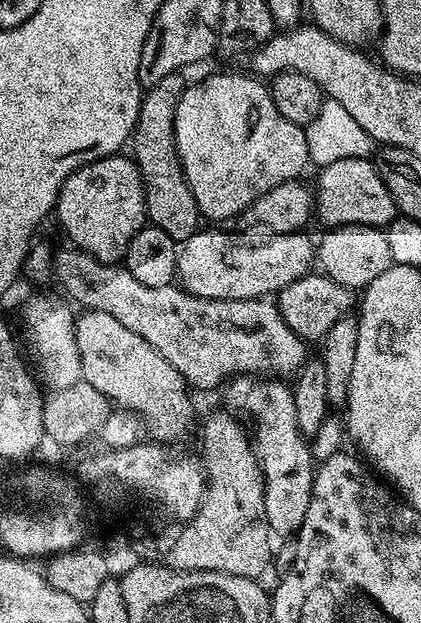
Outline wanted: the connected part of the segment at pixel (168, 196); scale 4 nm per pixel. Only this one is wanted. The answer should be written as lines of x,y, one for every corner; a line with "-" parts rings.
183,73
162,76
158,84
147,87
146,93
140,99
136,129
130,139
130,154
140,170
140,179
144,182
147,221
162,228
162,232
166,232
166,236
170,236
178,244
184,243
198,230
192,223
192,205
196,203
194,192
190,192
190,184
186,184
174,140
174,112
186,85
184,77

